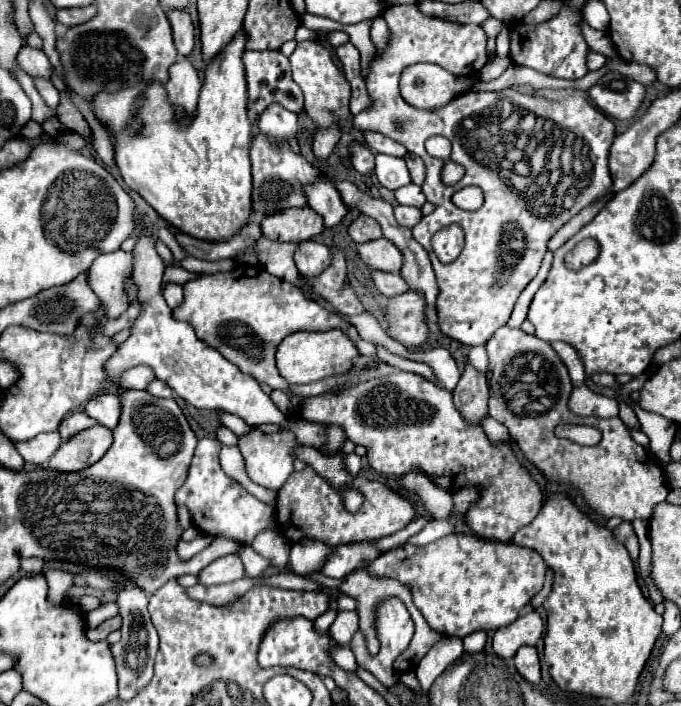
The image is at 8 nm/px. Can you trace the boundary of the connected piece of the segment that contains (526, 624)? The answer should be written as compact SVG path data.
M528 610L520 614L518 620L514 620L510 626L496 630L492 638L492 648L500 658L510 660L520 646L524 644L536 646L542 632L544 632L542 616L536 610Z

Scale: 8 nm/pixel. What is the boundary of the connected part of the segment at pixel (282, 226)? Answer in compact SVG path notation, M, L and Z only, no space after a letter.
M286 208L274 214L268 214L260 222L262 234L270 240L278 242L300 242L310 240L320 234L324 228L322 216L318 216L312 208Z

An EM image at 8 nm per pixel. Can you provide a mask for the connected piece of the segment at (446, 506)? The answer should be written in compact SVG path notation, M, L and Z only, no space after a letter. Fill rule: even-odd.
M406 474L400 484L408 490L416 490L418 496L424 500L428 512L434 518L442 518L450 514L452 508L452 494L440 486L436 486L428 476L424 474Z

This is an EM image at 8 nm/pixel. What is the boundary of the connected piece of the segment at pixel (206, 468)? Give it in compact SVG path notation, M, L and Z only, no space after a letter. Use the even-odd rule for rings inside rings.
M204 438L198 442L188 478L182 488L176 490L176 504L186 506L192 514L194 526L214 538L228 538L238 544L252 544L258 532L280 530L276 520L276 510L252 494L248 494L236 480L226 476L218 464L220 442L216 438Z

